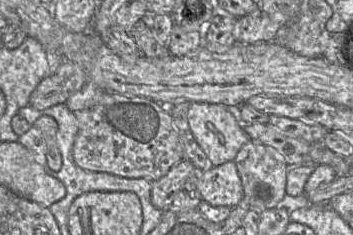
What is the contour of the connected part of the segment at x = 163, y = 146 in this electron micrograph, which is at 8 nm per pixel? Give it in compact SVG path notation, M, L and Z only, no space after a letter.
M103 91L94 105L74 114L78 120L78 133L72 148L72 159L83 170L105 172L126 178L144 178L155 182L182 160L180 132L168 107L162 103L141 96Z

